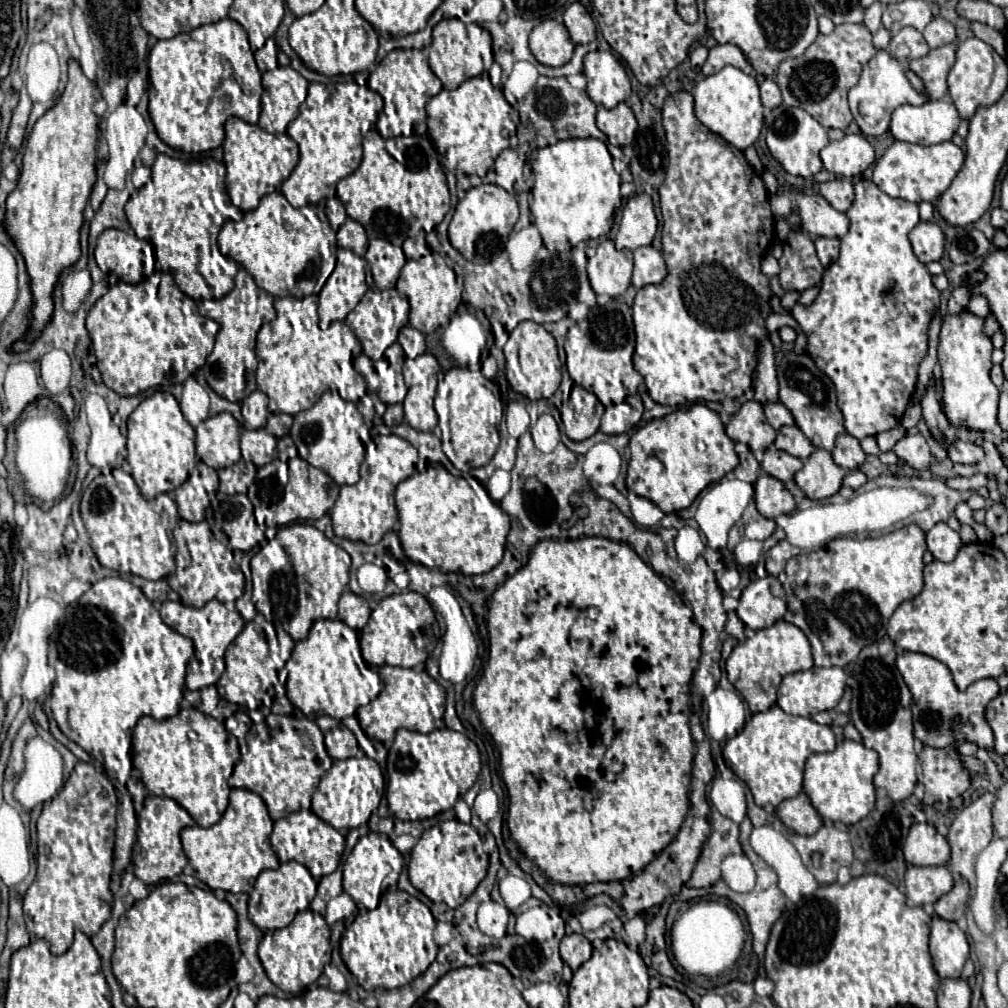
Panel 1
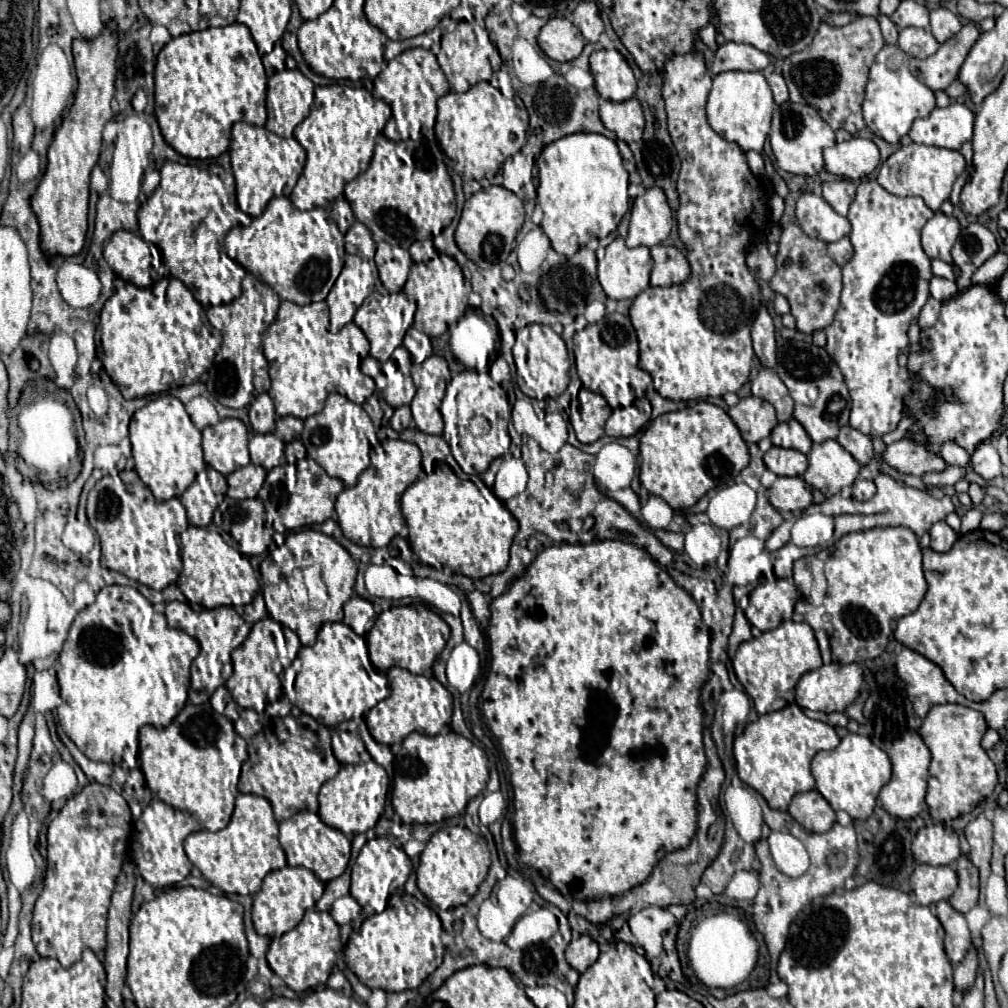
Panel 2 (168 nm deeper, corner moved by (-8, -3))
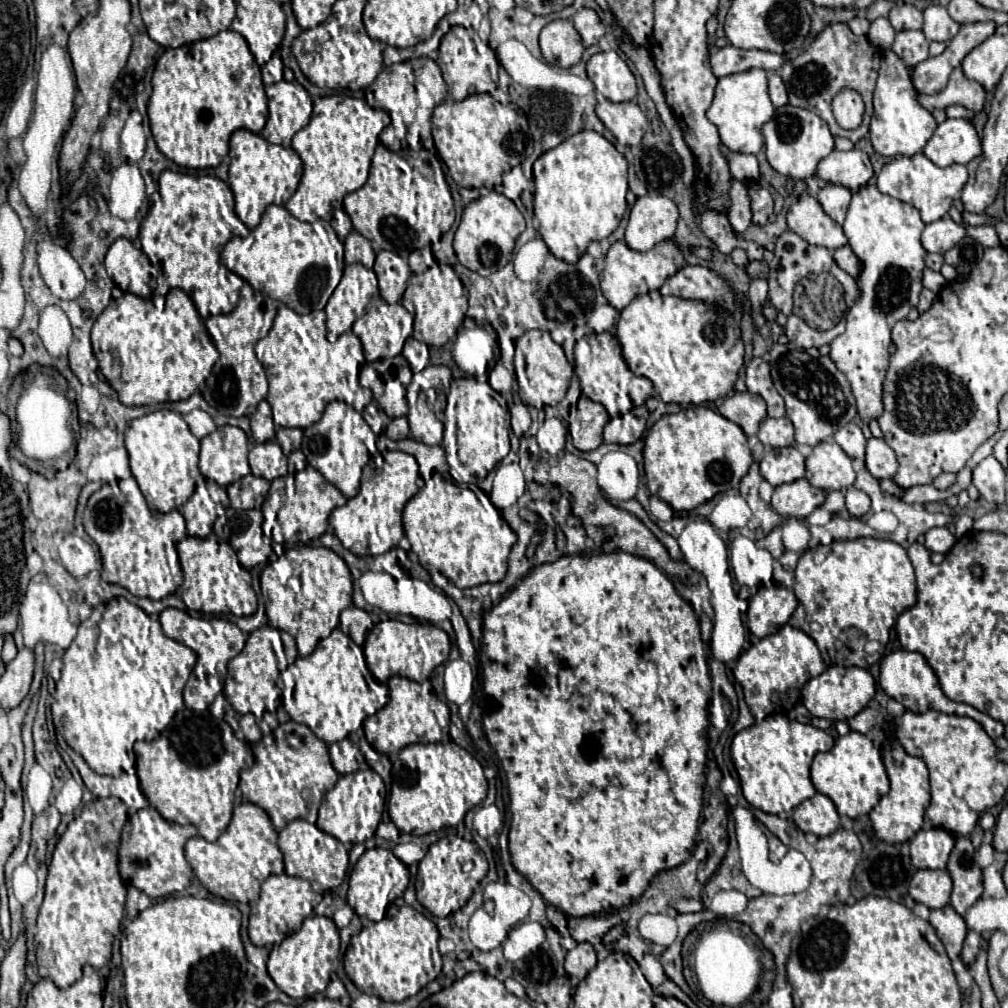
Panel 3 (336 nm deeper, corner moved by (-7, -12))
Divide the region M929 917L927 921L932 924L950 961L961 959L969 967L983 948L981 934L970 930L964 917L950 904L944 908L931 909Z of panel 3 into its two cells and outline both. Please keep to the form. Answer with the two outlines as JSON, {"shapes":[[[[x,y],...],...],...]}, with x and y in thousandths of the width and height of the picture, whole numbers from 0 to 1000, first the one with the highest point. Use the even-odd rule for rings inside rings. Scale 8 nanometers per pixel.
{"shapes":[[[[938,897],[937,901],[924,902],[922,910],[920,914],[925,917],[942,953],[952,951],[961,922],[956,910],[950,907],[942,897]]],[[[960,922],[952,949],[958,959],[961,959],[966,954],[973,940],[975,940],[973,927],[970,927],[967,923]]]]}

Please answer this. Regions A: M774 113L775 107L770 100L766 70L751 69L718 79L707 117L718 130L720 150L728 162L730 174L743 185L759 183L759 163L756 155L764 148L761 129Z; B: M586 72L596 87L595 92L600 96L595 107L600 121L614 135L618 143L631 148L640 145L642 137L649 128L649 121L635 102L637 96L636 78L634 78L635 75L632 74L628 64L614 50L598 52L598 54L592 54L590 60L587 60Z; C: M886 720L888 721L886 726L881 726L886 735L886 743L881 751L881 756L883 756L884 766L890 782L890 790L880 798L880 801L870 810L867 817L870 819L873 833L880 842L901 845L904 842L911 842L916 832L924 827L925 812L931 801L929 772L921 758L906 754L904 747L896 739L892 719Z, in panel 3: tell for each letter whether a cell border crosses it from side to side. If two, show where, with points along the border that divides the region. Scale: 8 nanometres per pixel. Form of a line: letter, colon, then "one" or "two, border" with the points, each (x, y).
A: two, border (721, 143), (734, 151), (755, 155)
B: two, border (600, 97), (611, 101), (634, 101)
C: one

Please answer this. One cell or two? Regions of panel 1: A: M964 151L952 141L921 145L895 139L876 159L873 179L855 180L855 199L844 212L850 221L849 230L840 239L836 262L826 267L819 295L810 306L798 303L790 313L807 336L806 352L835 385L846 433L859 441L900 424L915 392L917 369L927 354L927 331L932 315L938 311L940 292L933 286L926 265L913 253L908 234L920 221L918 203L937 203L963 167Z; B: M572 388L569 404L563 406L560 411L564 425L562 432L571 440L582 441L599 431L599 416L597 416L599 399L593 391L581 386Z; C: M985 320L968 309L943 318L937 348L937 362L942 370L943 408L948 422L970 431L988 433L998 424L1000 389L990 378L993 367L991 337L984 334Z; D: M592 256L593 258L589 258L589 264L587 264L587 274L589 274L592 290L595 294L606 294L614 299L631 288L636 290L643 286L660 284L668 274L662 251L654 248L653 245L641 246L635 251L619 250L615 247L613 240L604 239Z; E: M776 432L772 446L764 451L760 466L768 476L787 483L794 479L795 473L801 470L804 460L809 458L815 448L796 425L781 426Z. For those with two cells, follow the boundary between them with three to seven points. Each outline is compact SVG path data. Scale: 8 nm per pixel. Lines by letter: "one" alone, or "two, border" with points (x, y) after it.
A: two, border (872, 180), (881, 190), (892, 197), (902, 197), (917, 203)
B: one
C: one
D: two, border (632, 251), (632, 269), (631, 287)
E: two, border (772, 446), (774, 445), (778, 449), (787, 451), (803, 461)

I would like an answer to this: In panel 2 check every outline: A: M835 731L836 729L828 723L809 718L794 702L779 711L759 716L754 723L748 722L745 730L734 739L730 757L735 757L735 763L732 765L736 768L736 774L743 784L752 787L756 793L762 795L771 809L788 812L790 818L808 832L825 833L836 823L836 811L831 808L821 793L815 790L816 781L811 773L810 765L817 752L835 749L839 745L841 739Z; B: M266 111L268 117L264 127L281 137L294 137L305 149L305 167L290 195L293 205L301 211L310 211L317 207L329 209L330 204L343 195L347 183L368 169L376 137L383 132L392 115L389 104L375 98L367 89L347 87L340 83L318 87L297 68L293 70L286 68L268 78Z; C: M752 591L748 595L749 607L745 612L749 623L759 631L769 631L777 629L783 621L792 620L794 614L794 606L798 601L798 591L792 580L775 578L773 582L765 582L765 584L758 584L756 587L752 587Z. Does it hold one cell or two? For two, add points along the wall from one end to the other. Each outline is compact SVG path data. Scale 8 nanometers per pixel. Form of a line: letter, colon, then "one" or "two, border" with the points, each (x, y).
A: two, border (814, 788), (799, 792), (787, 806), (788, 811)
B: two, border (316, 86), (313, 89), (313, 100), (310, 110), (294, 128), (294, 136)
C: one

